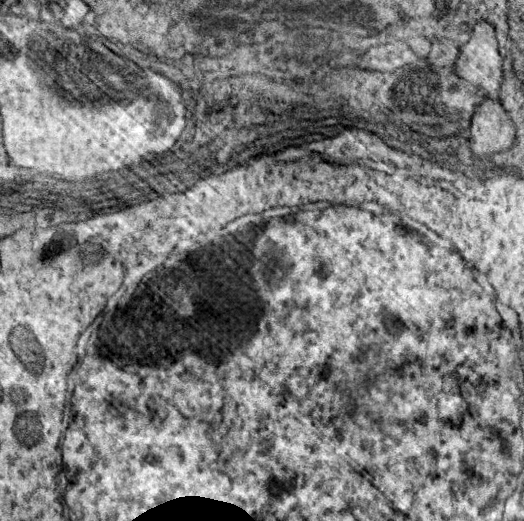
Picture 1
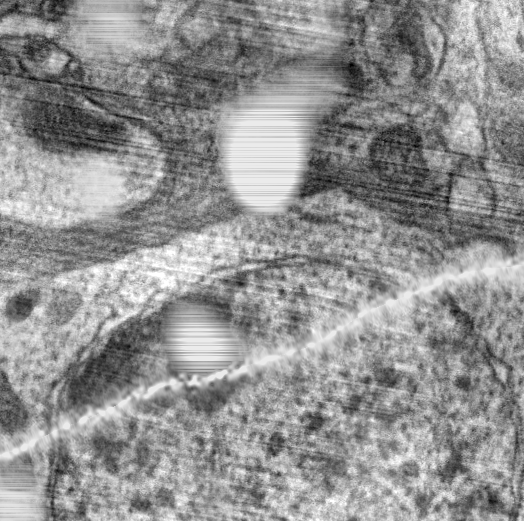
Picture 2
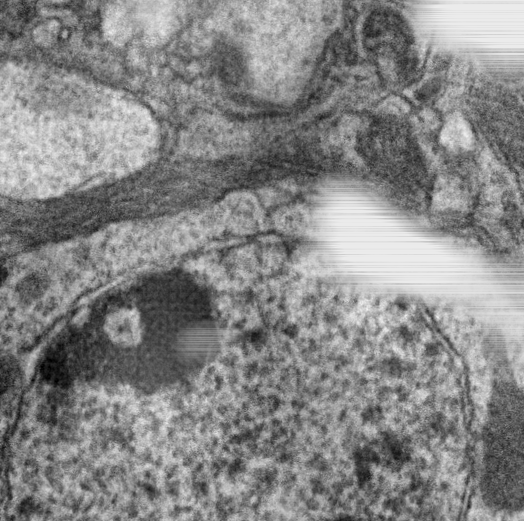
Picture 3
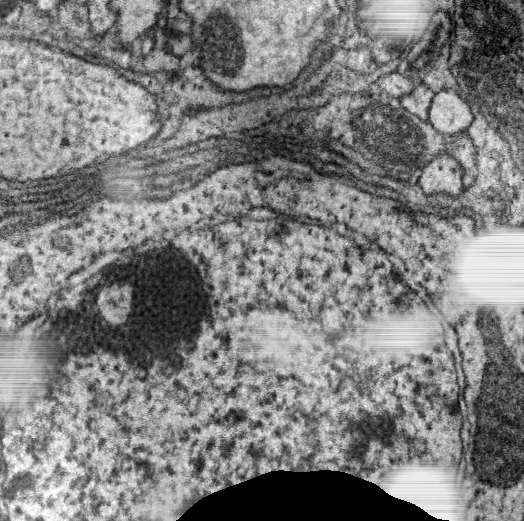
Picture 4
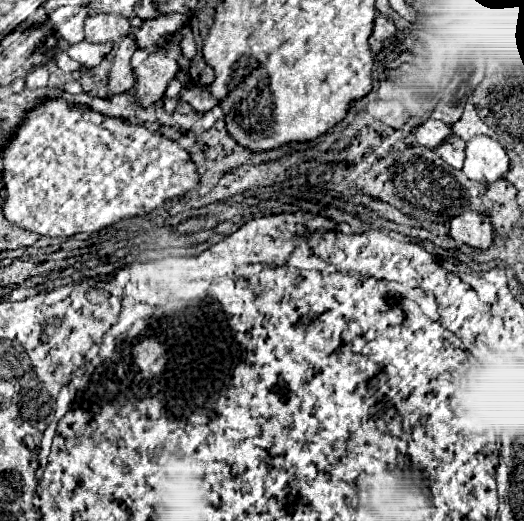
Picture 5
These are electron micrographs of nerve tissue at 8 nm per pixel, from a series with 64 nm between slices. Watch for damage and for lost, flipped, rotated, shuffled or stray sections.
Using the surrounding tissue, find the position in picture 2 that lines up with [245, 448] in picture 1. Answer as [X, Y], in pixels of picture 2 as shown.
[235, 495]

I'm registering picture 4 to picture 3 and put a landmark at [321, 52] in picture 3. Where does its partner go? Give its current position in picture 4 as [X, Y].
[312, 25]

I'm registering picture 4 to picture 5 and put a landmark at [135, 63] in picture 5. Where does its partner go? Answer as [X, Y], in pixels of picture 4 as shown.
[106, 12]

